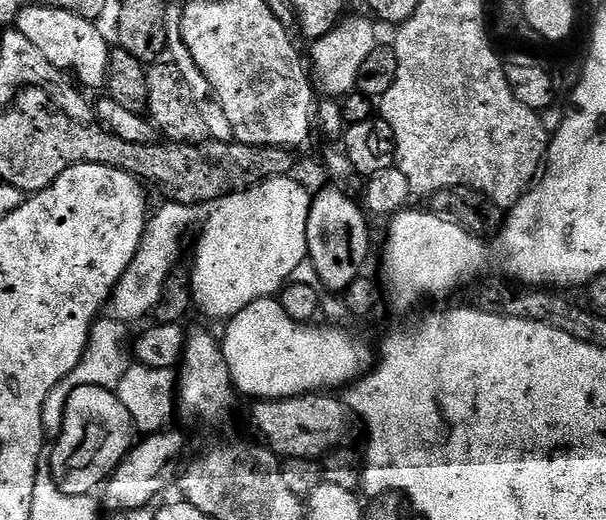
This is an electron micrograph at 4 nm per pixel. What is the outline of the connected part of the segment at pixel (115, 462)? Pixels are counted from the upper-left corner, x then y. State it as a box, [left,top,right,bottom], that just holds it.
[48,386,132,497]

